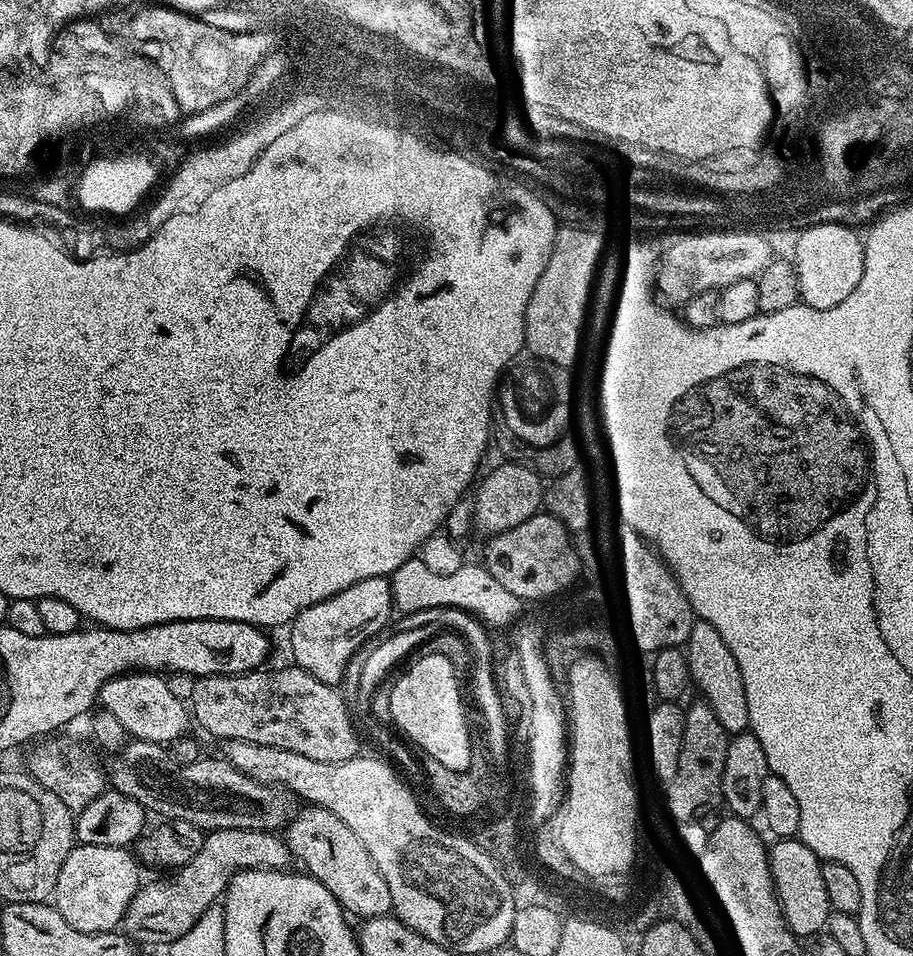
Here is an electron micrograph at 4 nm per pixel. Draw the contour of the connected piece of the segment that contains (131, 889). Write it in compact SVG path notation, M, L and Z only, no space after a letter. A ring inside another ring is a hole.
M77 843L66 862L62 862L54 893L54 906L62 918L74 926L74 930L113 931L121 923L124 911L142 884L139 867L141 865L128 848Z

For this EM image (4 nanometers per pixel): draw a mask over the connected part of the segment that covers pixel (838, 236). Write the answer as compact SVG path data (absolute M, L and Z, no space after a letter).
M818 223L807 227L799 233L800 241L796 244L796 256L794 255L794 267L800 278L800 300L807 304L809 309L833 308L838 302L846 302L850 294L862 282L865 264L866 244L855 227L846 224Z

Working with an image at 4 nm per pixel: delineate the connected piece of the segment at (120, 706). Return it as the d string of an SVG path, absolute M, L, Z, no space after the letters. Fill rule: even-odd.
M139 671L115 676L100 688L98 700L103 711L121 722L129 737L152 744L175 743L185 735L186 724L190 722L185 703L174 698L167 681L159 673Z

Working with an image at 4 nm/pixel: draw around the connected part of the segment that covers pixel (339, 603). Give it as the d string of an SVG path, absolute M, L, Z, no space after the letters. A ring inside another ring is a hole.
M382 576L366 578L296 615L290 625L292 633L288 636L291 663L309 672L318 682L339 685L339 680L346 676L352 656L368 644L371 636L381 635L379 632L393 612L389 581Z

